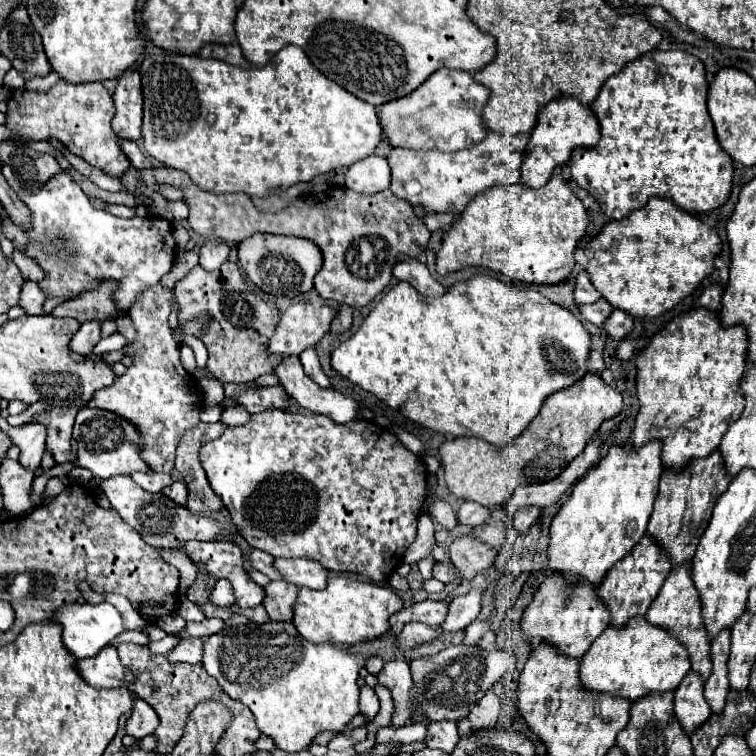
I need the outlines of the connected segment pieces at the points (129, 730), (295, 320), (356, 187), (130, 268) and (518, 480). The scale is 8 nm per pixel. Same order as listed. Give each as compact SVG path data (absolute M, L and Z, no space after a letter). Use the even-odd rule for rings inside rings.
M138 698L132 708L132 716L126 722L126 734L134 736L136 740L142 740L146 734L152 734L158 724L160 720L158 714L152 710L152 706Z
M310 302L292 304L280 318L270 340L270 352L290 356L318 344L330 330L336 310L330 306L312 306Z
M366 156L346 170L346 188L360 194L376 194L390 186L390 166L386 158Z
M2 166L2 174L32 214L28 234L22 234L20 226L12 226L8 216L2 218L2 234L18 250L24 248L24 254L34 258L46 272L46 278L38 282L46 298L74 300L84 292L100 288L102 282L114 280L118 288L114 290L112 300L122 314L130 310L146 288L158 284L160 278L172 270L176 242L168 220L154 216L118 218L106 210L98 210L66 172L54 176L54 180L36 194L28 194L22 184L18 184L10 166Z
M586 374L574 388L550 396L540 414L510 446L500 448L480 438L446 440L440 446L440 458L446 470L448 490L458 498L478 502L486 508L504 506L518 486L556 478L584 450L600 424L620 414L620 410L622 396L604 384L600 376Z

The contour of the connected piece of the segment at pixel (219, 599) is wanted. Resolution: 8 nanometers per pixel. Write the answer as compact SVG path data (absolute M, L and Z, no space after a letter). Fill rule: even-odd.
M218 580L210 600L212 604L218 604L218 606L230 606L234 603L232 586L228 580Z

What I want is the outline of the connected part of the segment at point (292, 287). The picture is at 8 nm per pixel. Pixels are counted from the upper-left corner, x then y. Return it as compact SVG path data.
M254 234L238 244L238 262L246 276L268 294L298 296L312 290L316 272L322 266L322 252L314 242L294 236L274 236L274 234Z

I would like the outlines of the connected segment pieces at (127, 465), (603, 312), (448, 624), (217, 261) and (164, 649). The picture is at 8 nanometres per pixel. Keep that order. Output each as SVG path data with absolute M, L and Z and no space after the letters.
M84 406L76 416L74 440L78 446L76 464L80 468L88 468L96 478L110 478L110 476L118 476L118 474L132 474L136 470L140 470L140 472L150 470L148 464L144 464L144 460L140 458L138 430L130 422L120 420L120 416L114 412Z
M602 298L602 300L598 300L598 304L586 304L586 306L580 306L580 314L588 320L588 322L592 322L592 324L596 324L596 326L604 326L604 322L608 320L608 316L612 314L612 308L610 308L610 304L606 304L606 300Z
M476 588L470 590L470 594L466 594L466 596L454 598L448 606L446 620L442 622L442 632L464 630L480 614L480 602L482 602L482 594Z
M208 240L200 248L200 266L204 270L216 270L228 260L228 254L230 254L230 246L226 242Z
M168 634L166 638L162 638L162 640L158 640L158 642L150 642L148 648L150 648L152 654L168 654L168 652L174 648L174 644L178 644L178 636Z

